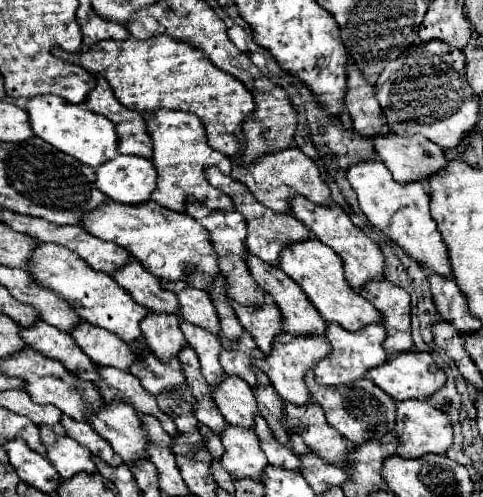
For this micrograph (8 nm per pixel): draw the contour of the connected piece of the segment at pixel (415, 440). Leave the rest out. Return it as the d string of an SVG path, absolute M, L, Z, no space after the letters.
M402 401L398 403L398 415L396 415L396 429L398 429L398 455L406 457L406 459L414 459L414 457L422 457L426 453L436 453L436 455L444 455L448 451L448 447L452 445L452 423L448 419L448 415L436 407L432 407L426 401Z

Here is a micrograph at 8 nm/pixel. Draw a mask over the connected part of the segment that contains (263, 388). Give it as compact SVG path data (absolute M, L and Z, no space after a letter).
M254 367L256 379L258 379L258 387L256 387L256 399L258 399L258 409L260 415L268 421L272 433L276 435L276 439L290 447L290 435L282 429L282 409L284 409L284 401L278 397L276 389L270 385L270 379L266 377L264 371L260 371L258 367Z

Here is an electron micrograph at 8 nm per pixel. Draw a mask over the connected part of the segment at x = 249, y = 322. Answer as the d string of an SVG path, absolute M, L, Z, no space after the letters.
M266 297L266 305L262 305L260 309L238 305L236 301L232 301L232 307L234 307L236 317L240 319L242 327L254 337L260 351L264 355L268 355L272 351L274 337L284 331L284 327L282 327L284 319L282 319L282 313L280 313L278 305L274 303L274 299Z

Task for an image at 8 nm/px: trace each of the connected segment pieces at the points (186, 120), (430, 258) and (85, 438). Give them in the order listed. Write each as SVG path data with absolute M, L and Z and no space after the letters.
M160 109L156 113L150 113L146 117L148 123L148 133L154 141L152 149L154 149L154 157L152 163L158 171L158 185L156 191L152 193L152 199L172 211L184 211L188 197L196 197L198 203L206 205L212 211L234 211L234 203L232 199L222 193L220 189L212 187L206 177L204 171L208 167L218 167L224 175L230 175L234 159L214 151L208 145L208 137L206 137L206 129L202 125L202 121L196 115L184 113L184 111L170 111L170 109Z
M356 161L346 171L346 177L352 189L358 195L358 203L368 221L382 229L394 243L398 243L414 261L424 263L428 269L440 275L452 275L448 263L448 251L442 241L440 231L436 229L436 221L430 215L430 197L420 181L412 181L400 185L390 177L390 171L384 163L378 161Z
M62 415L62 425L68 433L68 437L76 439L80 445L88 447L94 455L98 455L102 461L106 461L108 465L112 467L118 467L122 465L122 457L118 457L112 449L110 449L110 443L108 441L102 441L102 437L98 437L98 433L94 433L94 429L88 425L88 423L80 423L80 421L74 421L72 417L66 417Z

